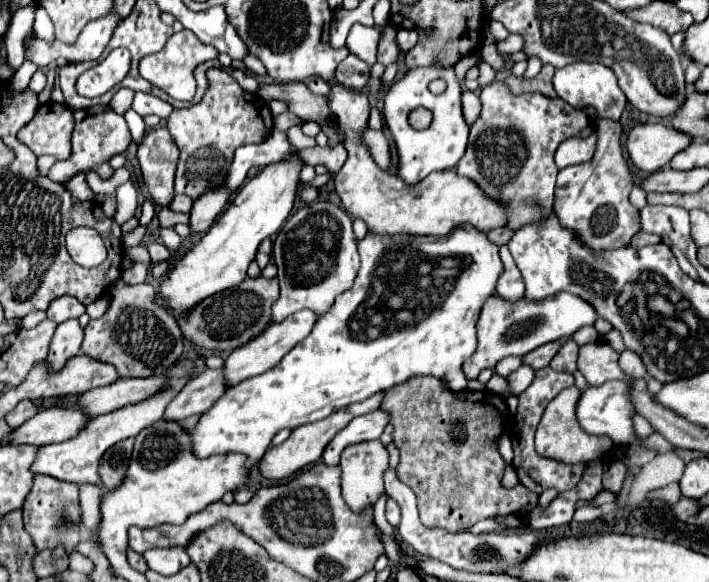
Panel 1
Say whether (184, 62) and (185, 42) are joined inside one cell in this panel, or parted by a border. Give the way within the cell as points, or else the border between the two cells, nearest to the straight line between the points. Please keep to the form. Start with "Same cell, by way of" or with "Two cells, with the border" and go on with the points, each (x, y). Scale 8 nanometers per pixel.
Same cell, by way of (187, 54)

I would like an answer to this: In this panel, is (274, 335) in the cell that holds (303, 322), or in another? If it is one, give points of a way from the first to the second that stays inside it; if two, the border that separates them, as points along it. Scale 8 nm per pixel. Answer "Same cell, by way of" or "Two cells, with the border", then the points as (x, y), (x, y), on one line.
Same cell, by way of (290, 330)

